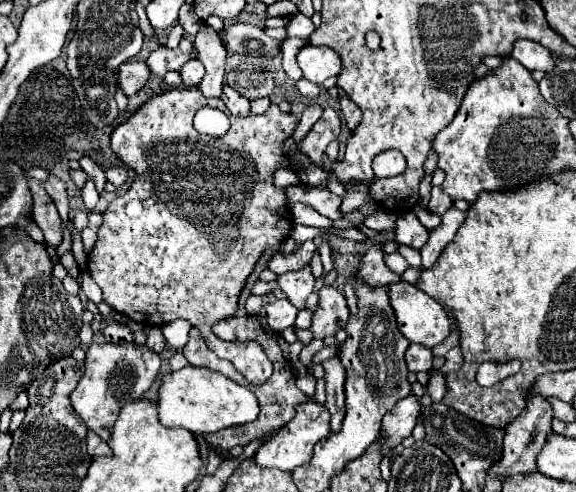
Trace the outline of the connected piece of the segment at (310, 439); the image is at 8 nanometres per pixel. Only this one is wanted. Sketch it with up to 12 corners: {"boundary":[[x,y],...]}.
{"boundary":[[308,399],[254,461],[294,471],[330,433],[330,413]]}

